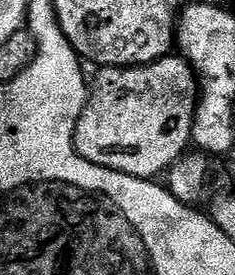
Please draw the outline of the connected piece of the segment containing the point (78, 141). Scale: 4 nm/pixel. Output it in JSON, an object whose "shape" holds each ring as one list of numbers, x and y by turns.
{"shape":[[169,55,149,65,127,65,124,69,104,67,90,81,88,102,82,111,74,139,76,153,98,167,113,169,131,177,159,178,185,156,196,118,198,82,191,65,179,55]]}

